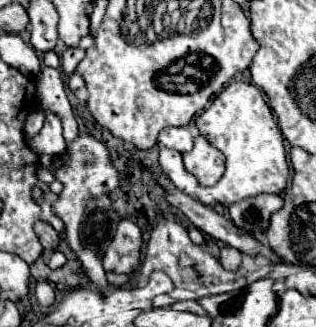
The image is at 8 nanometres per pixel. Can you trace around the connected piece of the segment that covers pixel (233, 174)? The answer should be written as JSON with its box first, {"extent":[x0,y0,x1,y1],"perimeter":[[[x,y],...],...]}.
{"extent":[189,81,289,205],"perimeter":[[[233,81],[229,83],[211,105],[195,117],[199,135],[203,135],[213,147],[225,155],[227,169],[223,177],[213,187],[201,187],[201,191],[189,191],[205,205],[233,205],[241,199],[259,195],[259,193],[281,193],[287,187],[289,165],[283,145],[283,133],[275,125],[273,111],[265,103],[261,91],[253,83]]]}

